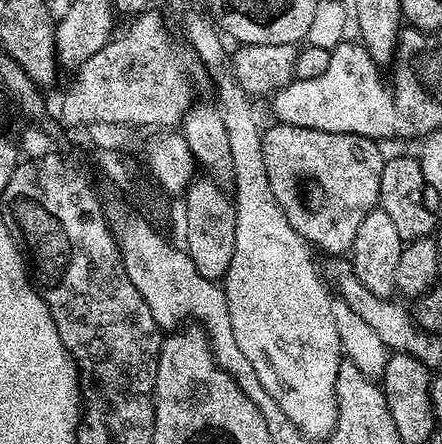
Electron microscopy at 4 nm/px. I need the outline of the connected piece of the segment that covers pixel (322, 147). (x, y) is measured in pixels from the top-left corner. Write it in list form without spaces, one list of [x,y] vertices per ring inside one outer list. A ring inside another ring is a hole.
[[[279,122],[265,127],[262,132],[262,158],[266,158],[266,178],[270,178],[270,190],[274,190],[274,198],[278,206],[282,206],[282,214],[286,214],[286,222],[313,249],[328,252],[329,257],[343,257],[354,242],[354,234],[358,234],[358,226],[362,226],[366,214],[377,207],[380,202],[382,186],[382,170],[386,159],[380,153],[381,145],[369,136],[358,134],[330,134],[326,130],[310,130],[302,126],[290,126]]]

